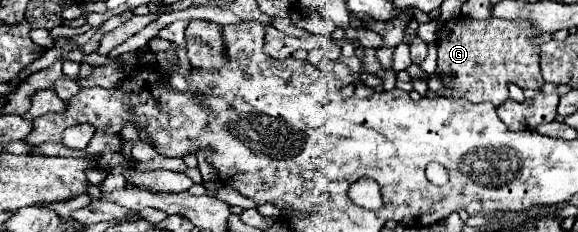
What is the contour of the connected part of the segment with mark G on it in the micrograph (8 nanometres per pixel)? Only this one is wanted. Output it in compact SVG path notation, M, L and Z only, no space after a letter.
M458 16L448 20L438 34L438 66L428 78L428 88L436 92L436 96L444 98L468 98L470 102L492 102L500 106L508 98L508 84L514 82L520 88L540 88L544 78L540 74L540 48L532 46L528 40L534 36L532 26L528 22L516 20L474 20L466 16Z

